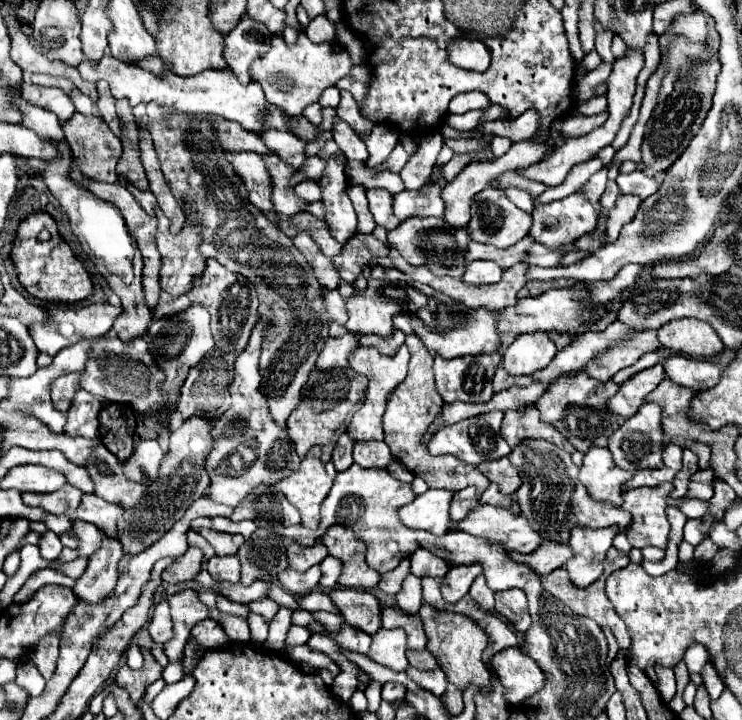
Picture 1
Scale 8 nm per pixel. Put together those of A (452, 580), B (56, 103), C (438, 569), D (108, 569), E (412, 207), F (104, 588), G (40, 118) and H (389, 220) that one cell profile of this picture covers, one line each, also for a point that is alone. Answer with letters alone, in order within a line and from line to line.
A
B
C
D F
E
G
H

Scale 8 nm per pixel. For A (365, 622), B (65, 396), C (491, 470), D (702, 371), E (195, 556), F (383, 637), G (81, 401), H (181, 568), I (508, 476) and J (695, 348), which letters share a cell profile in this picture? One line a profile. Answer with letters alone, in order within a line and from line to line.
A
B
C I
D
E H
F
G
J

